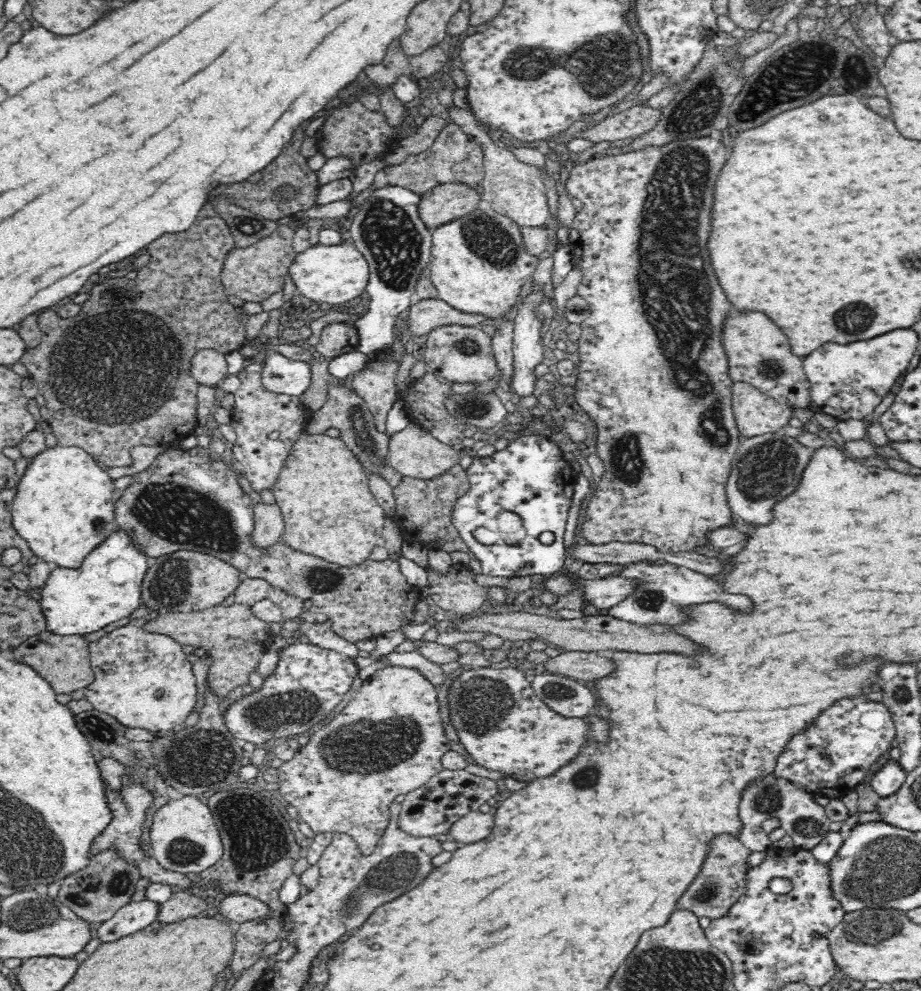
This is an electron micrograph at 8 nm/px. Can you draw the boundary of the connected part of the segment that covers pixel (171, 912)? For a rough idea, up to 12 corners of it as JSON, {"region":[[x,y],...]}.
{"region":[[181,889],[161,902],[158,921],[168,924],[203,912],[206,900]]}

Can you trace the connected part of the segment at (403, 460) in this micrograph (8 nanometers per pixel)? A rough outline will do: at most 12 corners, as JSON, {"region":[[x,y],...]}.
{"region":[[413,421],[389,436],[401,475],[440,476],[459,462],[453,446]]}

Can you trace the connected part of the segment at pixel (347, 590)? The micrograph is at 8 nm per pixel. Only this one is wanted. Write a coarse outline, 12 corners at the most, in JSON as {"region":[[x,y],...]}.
{"region":[[171,448],[116,502],[134,549],[193,551],[300,597],[350,642],[414,618],[398,562],[346,568],[254,541],[208,448]]}

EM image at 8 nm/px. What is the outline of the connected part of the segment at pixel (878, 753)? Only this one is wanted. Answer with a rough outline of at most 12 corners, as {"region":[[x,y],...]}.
{"region":[[842,698],[787,740],[774,772],[842,799],[891,750],[892,713]]}

